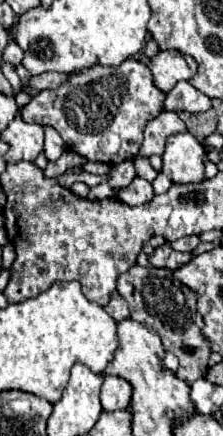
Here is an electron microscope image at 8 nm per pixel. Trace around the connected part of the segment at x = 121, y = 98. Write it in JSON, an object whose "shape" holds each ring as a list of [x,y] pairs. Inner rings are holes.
{"shape":[[[127,59],[119,67],[99,65],[73,73],[59,89],[41,91],[23,107],[23,119],[55,127],[67,149],[89,161],[121,163],[139,153],[143,129],[149,119],[163,111],[163,99],[165,93],[155,87],[149,67],[137,59]]]}

